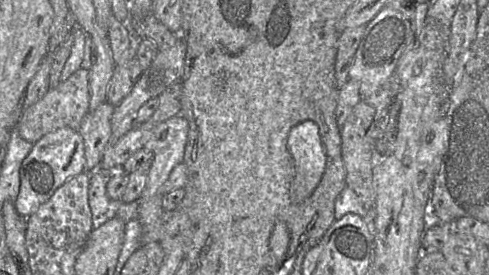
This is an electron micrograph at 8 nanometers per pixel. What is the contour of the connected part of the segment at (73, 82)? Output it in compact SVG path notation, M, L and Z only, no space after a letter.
M80 67L68 79L61 81L54 88L49 88L38 102L23 109L17 125L19 134L34 144L44 135L57 129L64 127L79 129L82 119L89 112L89 103L89 70Z

